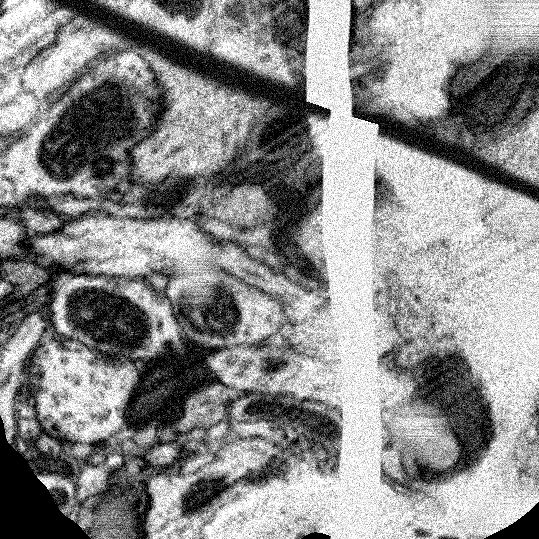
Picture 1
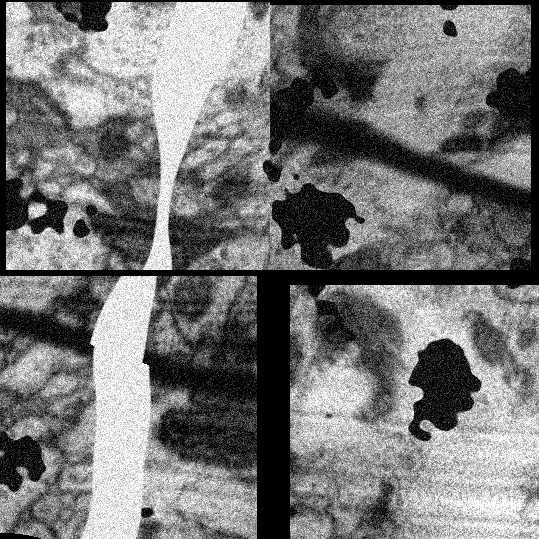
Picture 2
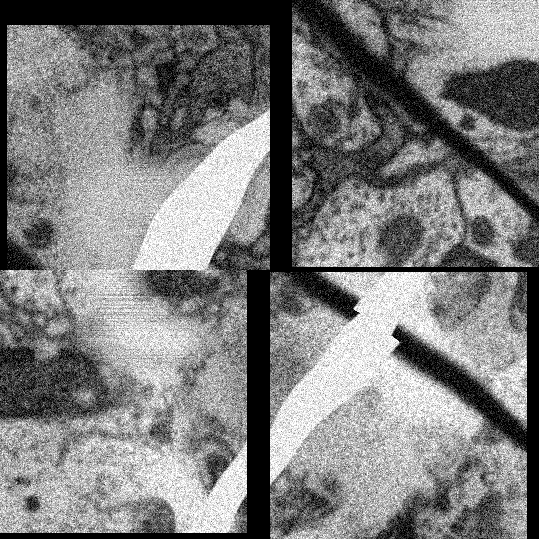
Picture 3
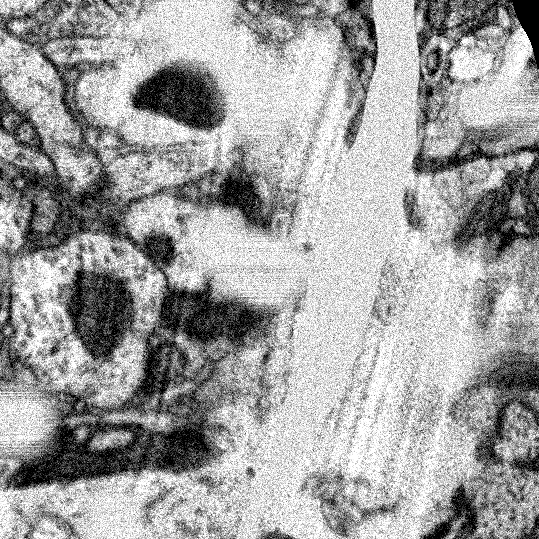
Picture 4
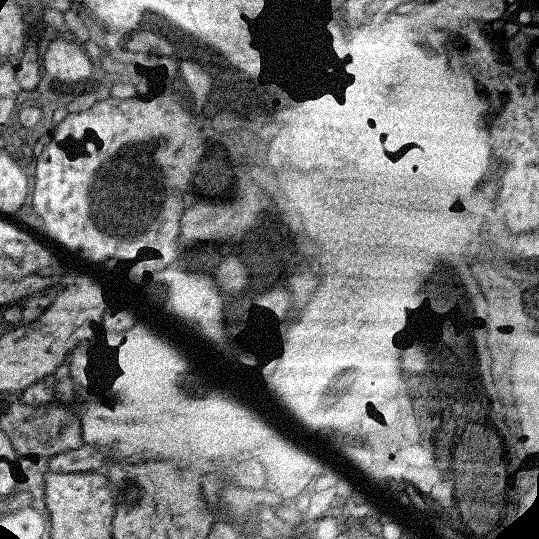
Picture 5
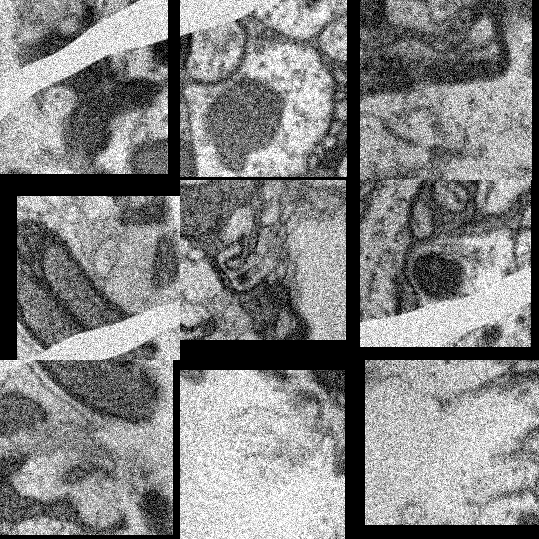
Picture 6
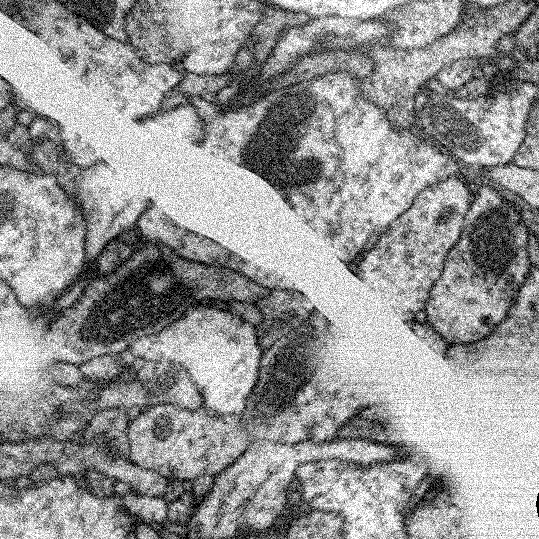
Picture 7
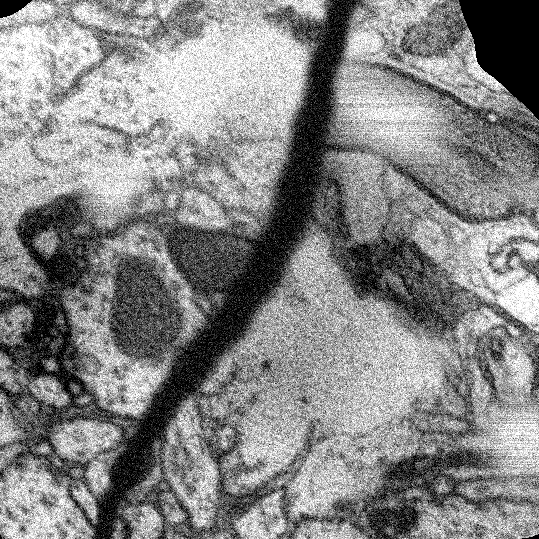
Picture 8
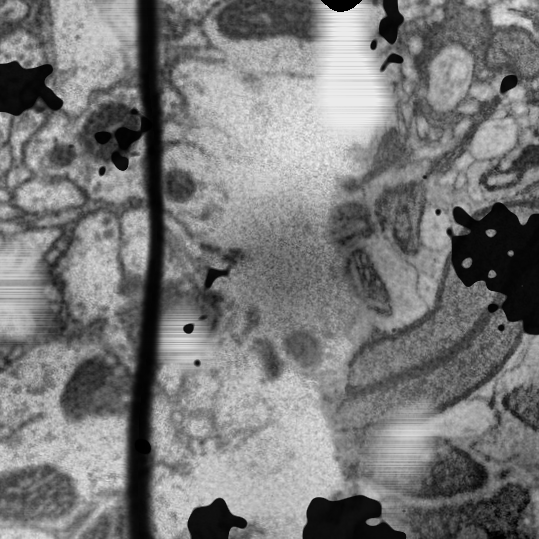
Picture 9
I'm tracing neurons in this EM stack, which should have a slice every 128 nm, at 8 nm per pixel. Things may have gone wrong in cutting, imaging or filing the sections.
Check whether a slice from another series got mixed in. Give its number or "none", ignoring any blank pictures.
7

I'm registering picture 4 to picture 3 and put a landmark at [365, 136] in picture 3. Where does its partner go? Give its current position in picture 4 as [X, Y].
[12, 217]

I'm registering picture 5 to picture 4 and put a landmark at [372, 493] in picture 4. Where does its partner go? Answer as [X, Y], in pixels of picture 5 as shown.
[412, 100]

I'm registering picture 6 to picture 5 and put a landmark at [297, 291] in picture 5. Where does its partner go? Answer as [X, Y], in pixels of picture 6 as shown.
[50, 131]

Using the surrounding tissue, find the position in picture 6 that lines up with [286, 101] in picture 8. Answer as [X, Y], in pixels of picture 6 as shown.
[214, 480]

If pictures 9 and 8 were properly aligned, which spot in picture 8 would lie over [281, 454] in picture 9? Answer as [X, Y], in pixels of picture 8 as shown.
[267, 103]

